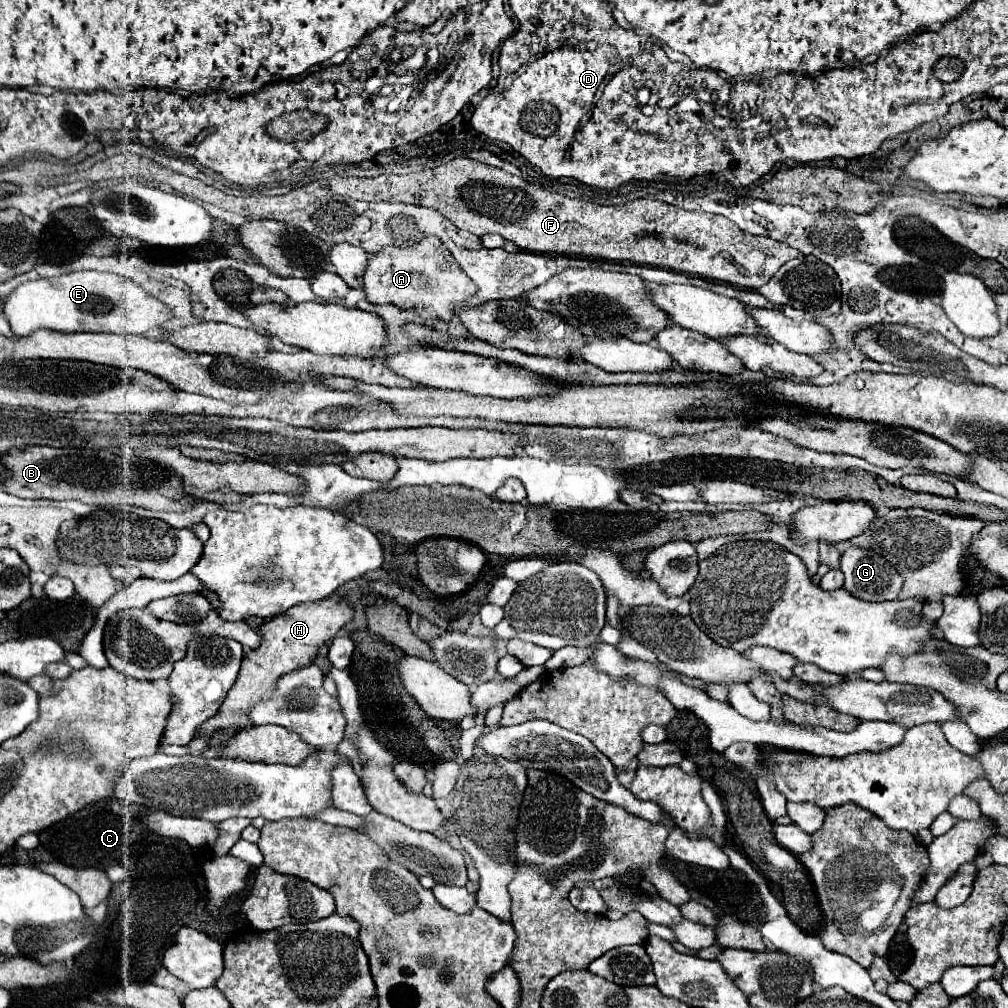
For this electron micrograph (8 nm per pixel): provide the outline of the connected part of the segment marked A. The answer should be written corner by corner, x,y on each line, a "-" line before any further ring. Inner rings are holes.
425,236
413,248
389,246
371,256
363,274
363,290
371,304
393,304
401,310
413,310
423,318
439,318
447,324
453,320
453,310
477,292
473,280
459,268
457,260
437,236

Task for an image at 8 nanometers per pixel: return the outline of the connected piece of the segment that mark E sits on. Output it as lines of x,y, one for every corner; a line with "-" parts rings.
71,272
57,278
33,280
21,284
5,298
3,312
11,324
15,336
31,336
39,328
51,332
105,332
105,334
147,334
161,328
169,318
171,310
163,302
143,292
139,284
109,274
109,272

